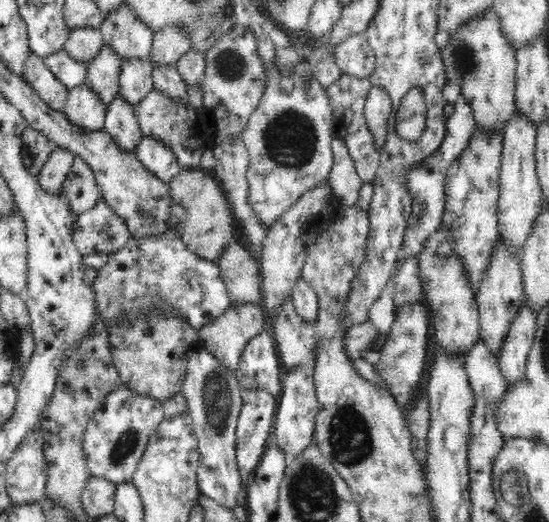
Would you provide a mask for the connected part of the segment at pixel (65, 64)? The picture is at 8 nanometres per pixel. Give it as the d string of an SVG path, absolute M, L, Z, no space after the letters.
M60 49L57 53L44 57L44 62L45 66L49 68L68 90L86 83L88 73L86 63L73 60L65 49Z

